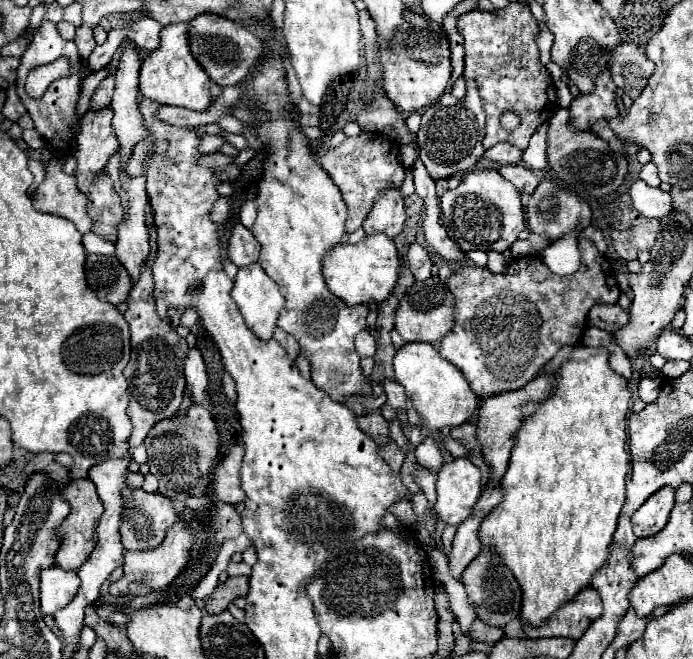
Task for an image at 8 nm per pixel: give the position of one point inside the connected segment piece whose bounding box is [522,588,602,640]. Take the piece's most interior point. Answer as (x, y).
(569, 623)

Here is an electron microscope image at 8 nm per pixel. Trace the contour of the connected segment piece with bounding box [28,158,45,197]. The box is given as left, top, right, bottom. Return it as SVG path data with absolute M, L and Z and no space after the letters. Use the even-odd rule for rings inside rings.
M30 158L30 160L28 160L28 166L30 166L30 171L34 176L33 183L30 188L28 188L28 196L32 197L32 194L34 194L36 188L45 178L45 168L42 162L38 162L38 160L34 160L34 158Z

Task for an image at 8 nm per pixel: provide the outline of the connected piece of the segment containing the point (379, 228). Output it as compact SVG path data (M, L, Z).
M388 188L376 198L370 214L364 220L364 230L368 236L386 232L390 238L394 238L404 230L404 220L404 196L400 188Z

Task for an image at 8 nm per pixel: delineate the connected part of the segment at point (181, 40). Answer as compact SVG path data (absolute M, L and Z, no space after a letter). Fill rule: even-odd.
M170 24L162 28L160 48L150 52L150 56L142 64L140 94L158 104L204 112L210 106L210 86L212 86L212 80L200 68L200 64L196 62L196 58L188 48L188 24Z

